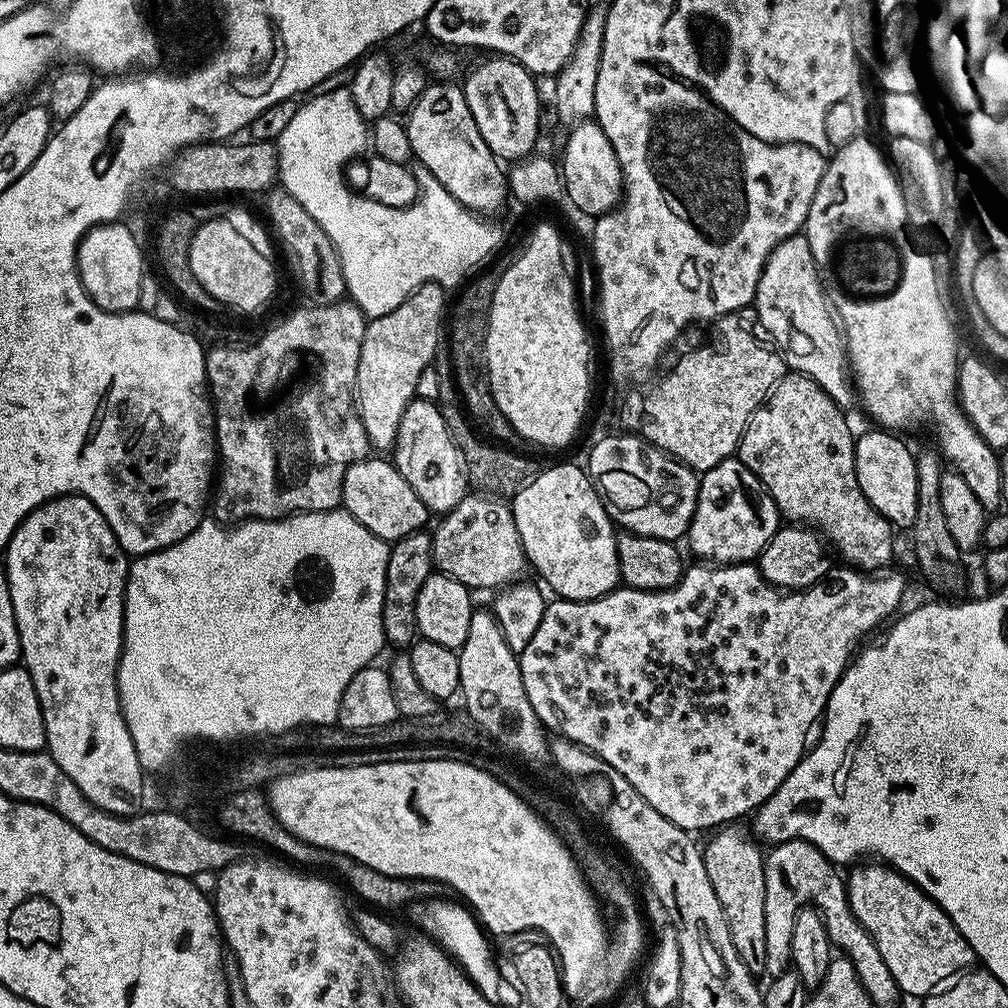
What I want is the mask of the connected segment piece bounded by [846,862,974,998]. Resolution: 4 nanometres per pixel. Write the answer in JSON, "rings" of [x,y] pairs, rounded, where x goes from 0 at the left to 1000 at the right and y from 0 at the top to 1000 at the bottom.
{"rings":[[[857,855],[846,860],[842,865],[845,866],[840,866],[839,880],[847,911],[855,917],[863,927],[863,931],[867,931],[867,938],[871,938],[871,946],[875,946],[875,954],[883,958],[883,966],[887,966],[887,974],[898,989],[924,988],[938,974],[955,965],[963,957],[960,955],[965,955],[962,935],[954,931],[946,915],[942,915],[942,911],[935,903],[935,899],[928,897],[912,879],[900,873],[894,865],[876,855]]]}

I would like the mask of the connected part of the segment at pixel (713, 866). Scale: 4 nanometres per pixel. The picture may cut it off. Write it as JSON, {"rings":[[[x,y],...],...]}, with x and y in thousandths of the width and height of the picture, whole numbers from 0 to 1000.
{"rings":[[[718,819],[707,824],[702,838],[697,838],[700,868],[704,870],[704,879],[708,879],[708,887],[712,887],[712,895],[716,899],[716,907],[720,911],[720,919],[724,923],[724,935],[728,935],[728,942],[732,942],[732,950],[742,963],[747,966],[758,964],[760,958],[760,871],[758,870],[759,846],[749,837],[745,828],[741,829],[734,819]]]}

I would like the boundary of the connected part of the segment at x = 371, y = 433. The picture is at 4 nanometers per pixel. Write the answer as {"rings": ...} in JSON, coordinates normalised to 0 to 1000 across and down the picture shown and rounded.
{"rings":[[[420,282],[415,288],[411,288],[411,292],[403,296],[403,300],[399,300],[399,304],[387,308],[387,312],[370,313],[361,322],[359,347],[355,351],[351,396],[353,408],[365,432],[365,439],[370,445],[388,445],[392,441],[395,419],[403,403],[413,392],[412,383],[415,382],[415,375],[424,364],[431,361],[433,347],[438,344],[438,330],[442,325],[440,294],[442,294],[442,287],[438,283]]]}

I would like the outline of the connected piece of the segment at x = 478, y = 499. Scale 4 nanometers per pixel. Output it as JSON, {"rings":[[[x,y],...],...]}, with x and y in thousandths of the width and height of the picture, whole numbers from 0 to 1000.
{"rings":[[[462,490],[450,506],[439,509],[437,521],[428,525],[429,533],[429,559],[432,566],[438,567],[442,571],[449,571],[454,577],[458,577],[465,585],[472,583],[488,583],[496,585],[505,579],[513,578],[516,571],[522,567],[520,555],[520,543],[514,534],[514,522],[508,513],[507,503],[499,495],[489,494],[484,490]]]}

